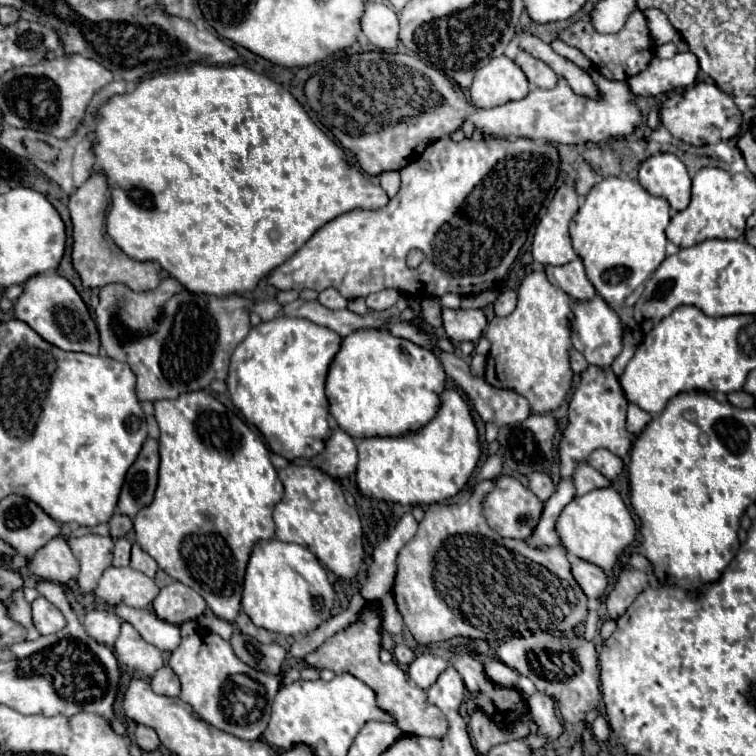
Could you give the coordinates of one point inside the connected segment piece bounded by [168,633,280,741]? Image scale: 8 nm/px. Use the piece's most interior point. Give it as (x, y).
(202, 662)

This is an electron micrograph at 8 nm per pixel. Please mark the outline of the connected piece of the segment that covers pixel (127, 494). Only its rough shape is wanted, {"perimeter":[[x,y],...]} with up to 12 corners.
{"perimeter":[[146,437],[126,473],[118,513],[134,517],[152,503],[158,441]]}

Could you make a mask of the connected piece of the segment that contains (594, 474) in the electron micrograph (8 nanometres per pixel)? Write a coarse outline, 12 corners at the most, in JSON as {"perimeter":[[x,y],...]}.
{"perimeter":[[578,463],[574,477],[576,495],[610,481],[588,463]]}

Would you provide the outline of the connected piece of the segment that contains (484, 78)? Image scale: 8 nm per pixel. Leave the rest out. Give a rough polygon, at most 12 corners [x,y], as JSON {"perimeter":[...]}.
{"perimeter":[[494,57],[476,71],[470,99],[496,107],[528,95],[514,59]]}

